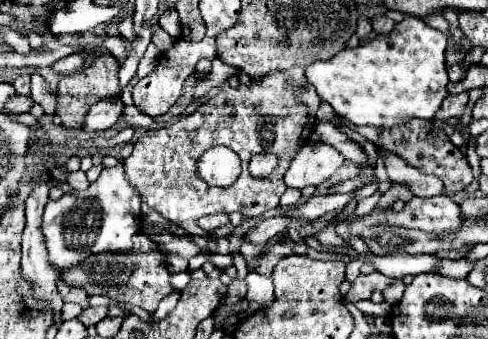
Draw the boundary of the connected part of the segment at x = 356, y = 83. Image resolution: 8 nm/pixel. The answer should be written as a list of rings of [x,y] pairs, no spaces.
[[[415,16],[403,18],[395,24],[395,30],[383,36],[377,36],[369,42],[363,42],[355,48],[343,48],[329,60],[315,60],[305,68],[307,82],[315,86],[319,98],[333,106],[333,110],[355,126],[385,126],[391,128],[413,118],[431,120],[447,96],[447,70],[445,70],[445,48],[447,36]]]

